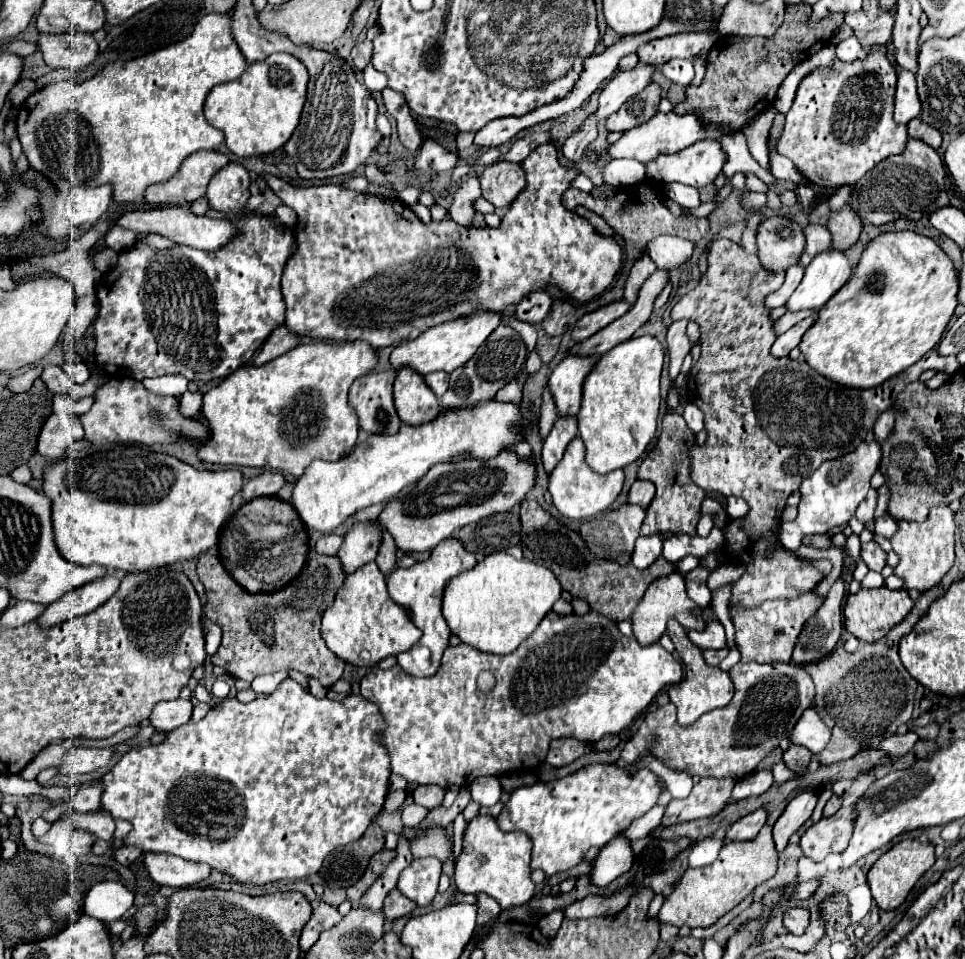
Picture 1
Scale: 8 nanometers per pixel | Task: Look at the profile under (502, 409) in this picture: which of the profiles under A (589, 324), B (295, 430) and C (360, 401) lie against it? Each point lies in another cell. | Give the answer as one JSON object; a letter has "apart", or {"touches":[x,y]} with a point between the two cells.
{"A":"apart","B":{"touches":[324,460]},"C":{"touches":[386,432]}}

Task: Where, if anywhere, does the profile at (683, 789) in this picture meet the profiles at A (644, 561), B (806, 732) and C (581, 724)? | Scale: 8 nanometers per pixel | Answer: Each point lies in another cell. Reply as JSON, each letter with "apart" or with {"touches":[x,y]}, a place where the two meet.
{"A":"apart","B":"apart","C":"apart"}

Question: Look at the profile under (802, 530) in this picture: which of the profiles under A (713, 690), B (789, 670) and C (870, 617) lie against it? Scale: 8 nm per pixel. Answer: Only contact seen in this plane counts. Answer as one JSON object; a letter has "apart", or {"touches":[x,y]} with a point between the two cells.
{"A":"apart","B":"apart","C":"apart"}

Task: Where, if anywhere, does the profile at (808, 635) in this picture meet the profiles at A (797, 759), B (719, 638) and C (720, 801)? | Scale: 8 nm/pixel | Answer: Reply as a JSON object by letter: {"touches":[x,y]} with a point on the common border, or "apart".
{"A":"apart","B":"apart","C":"apart"}

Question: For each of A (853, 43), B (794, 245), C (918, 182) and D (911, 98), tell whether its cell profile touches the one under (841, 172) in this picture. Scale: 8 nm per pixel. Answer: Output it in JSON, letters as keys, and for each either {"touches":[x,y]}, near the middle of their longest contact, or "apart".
{"A":{"touches":[846,61]},"B":"apart","C":{"touches":[883,159]},"D":{"touches":[894,101]}}

